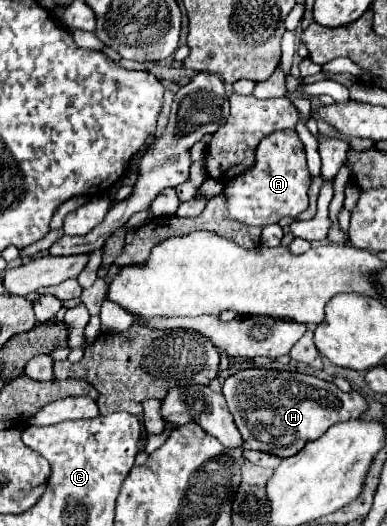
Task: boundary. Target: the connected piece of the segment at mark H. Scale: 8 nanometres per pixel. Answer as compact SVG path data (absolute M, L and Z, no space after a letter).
M241 369L225 379L221 391L245 445L279 457L291 457L299 453L307 441L319 439L331 425L359 419L367 409L361 393L343 393L339 387L335 387L335 383L291 369Z

